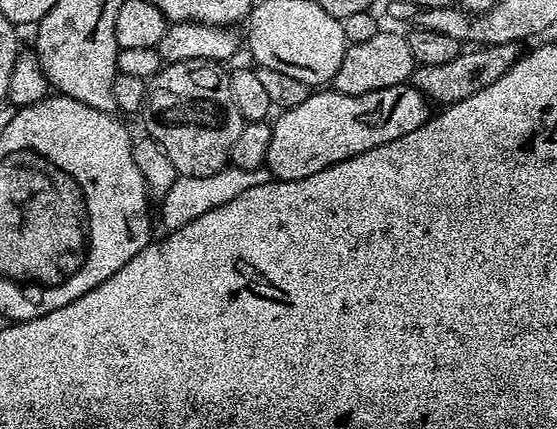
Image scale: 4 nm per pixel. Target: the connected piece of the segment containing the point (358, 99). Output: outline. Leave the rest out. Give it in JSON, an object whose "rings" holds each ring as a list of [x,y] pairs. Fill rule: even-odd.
{"rings":[[[409,82],[363,95],[318,89],[300,101],[300,105],[285,108],[279,114],[282,116],[273,120],[265,168],[275,180],[284,183],[312,177],[320,169],[328,169],[348,157],[376,149],[376,145],[388,145],[388,141],[396,141],[396,137],[404,137],[412,129],[420,129],[431,114],[431,104]]]}

